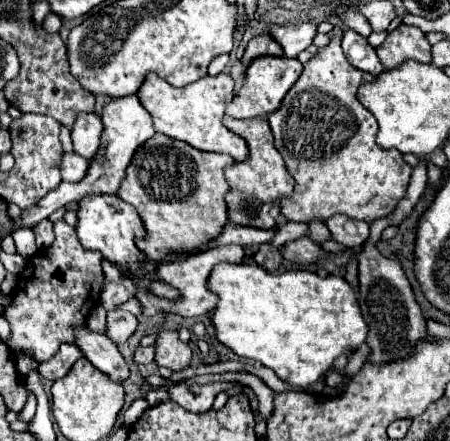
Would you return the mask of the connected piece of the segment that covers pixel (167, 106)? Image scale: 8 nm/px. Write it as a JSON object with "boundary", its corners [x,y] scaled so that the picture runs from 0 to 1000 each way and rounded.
{"boundary":[[[489,163],[484,172],[453,172],[404,200],[378,195],[369,181],[351,177],[347,168],[329,168],[316,200],[307,204],[307,222],[316,240],[338,259],[347,299],[418,322],[440,340],[507,349],[524,367],[542,367],[551,358],[547,317],[529,313],[493,281],[502,236],[520,227],[520,181],[507,168]]]}

